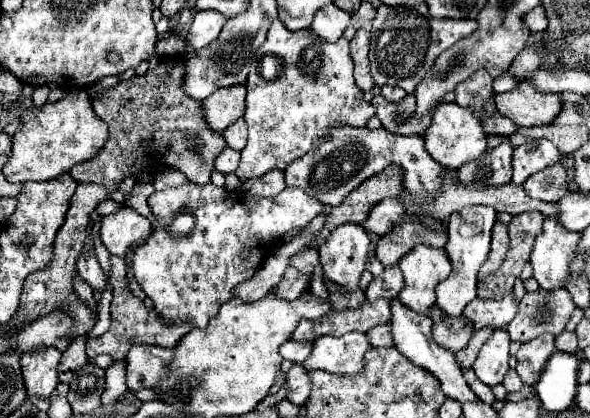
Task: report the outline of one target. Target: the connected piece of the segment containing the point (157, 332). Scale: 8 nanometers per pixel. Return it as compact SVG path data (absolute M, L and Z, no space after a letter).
M109 257L111 261L111 271L109 271L109 283L113 287L113 301L111 301L111 317L113 323L109 331L105 331L101 337L89 339L87 341L87 357L97 357L97 355L111 355L115 361L125 361L129 349L133 345L159 345L159 347L175 347L183 335L187 335L193 325L181 323L181 325L165 325L153 311L149 311L141 299L131 295L127 289L127 263L125 257Z

